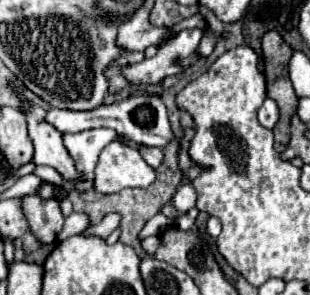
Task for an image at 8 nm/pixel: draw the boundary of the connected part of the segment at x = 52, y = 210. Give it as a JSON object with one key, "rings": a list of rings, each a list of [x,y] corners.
{"rings":[[[24,196],[22,208],[30,224],[30,232],[42,244],[54,244],[56,236],[62,232],[62,226],[64,226],[64,216],[60,212],[58,200],[56,198],[44,200],[40,196]]]}

